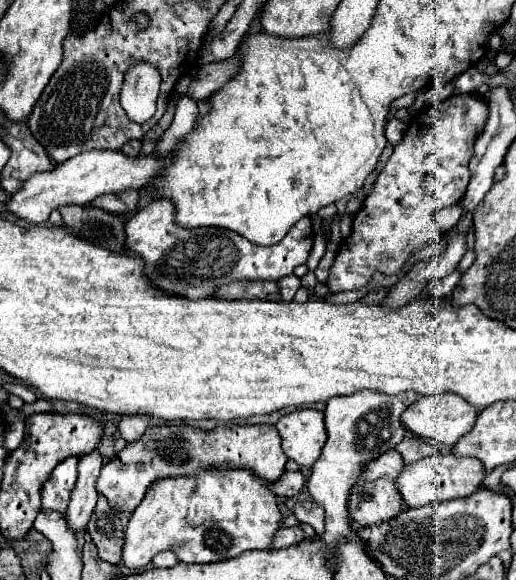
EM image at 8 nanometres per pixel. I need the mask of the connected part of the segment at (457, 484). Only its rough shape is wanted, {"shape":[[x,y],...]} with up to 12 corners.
{"shape":[[433,454],[407,464],[397,488],[409,508],[473,494],[475,458]]}

